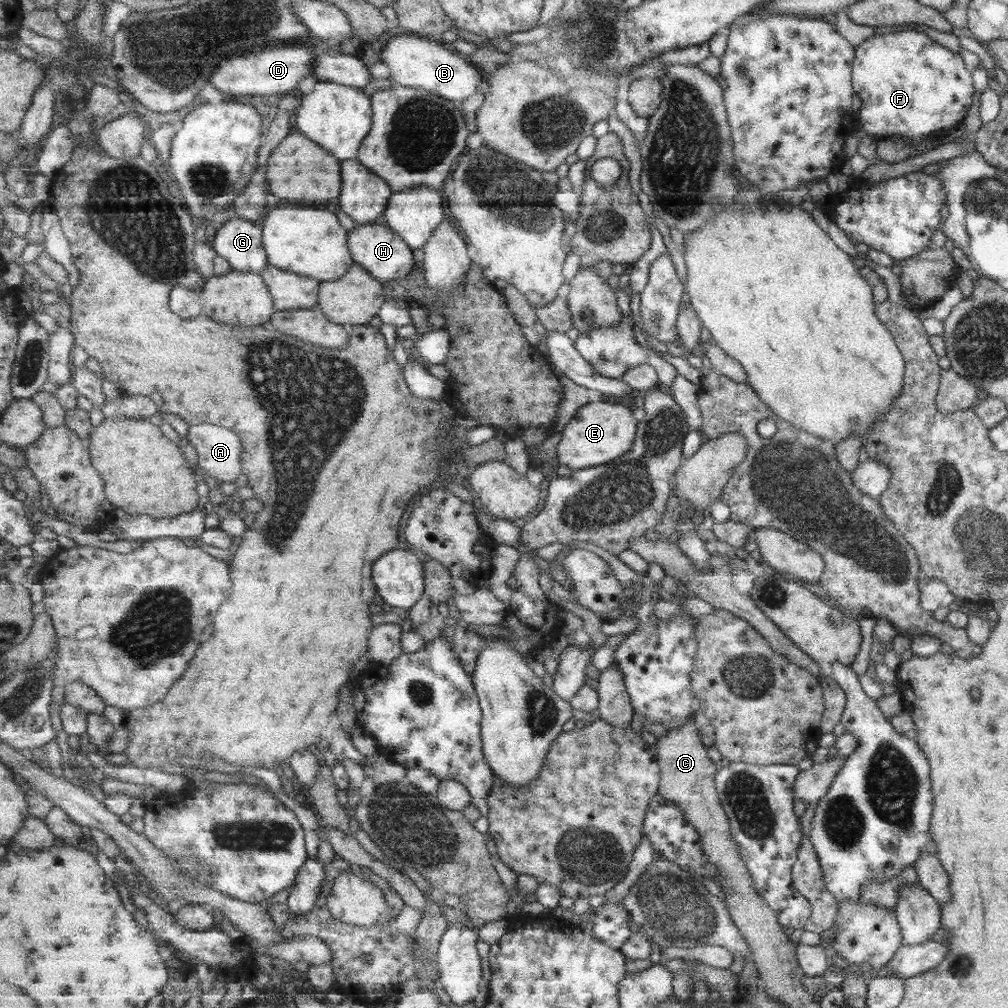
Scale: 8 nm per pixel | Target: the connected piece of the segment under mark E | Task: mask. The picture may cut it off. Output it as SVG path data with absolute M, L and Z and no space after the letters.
M605 401L588 403L562 432L564 440L559 446L560 463L575 471L612 463L632 450L640 425L641 421L634 416L634 410L630 406Z

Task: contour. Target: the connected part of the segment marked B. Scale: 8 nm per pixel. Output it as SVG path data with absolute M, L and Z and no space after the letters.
M407 33L392 37L382 50L381 60L390 68L393 83L418 87L450 101L466 102L480 92L480 85L484 83L482 68L476 68L472 60L468 62L460 53L438 44L438 40L424 40L424 36L418 38Z

